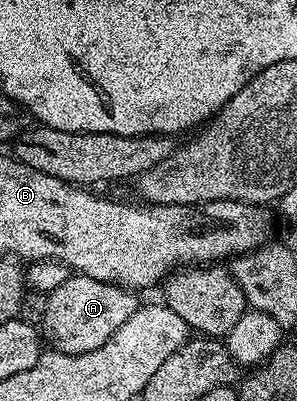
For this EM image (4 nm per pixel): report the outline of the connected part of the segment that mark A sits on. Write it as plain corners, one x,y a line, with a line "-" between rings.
73,275
57,291
47,294
47,306
41,324
42,332
51,340
50,348
56,353
84,353
93,351
129,319
139,308
141,301
129,289
113,285
110,281
98,281
92,277

